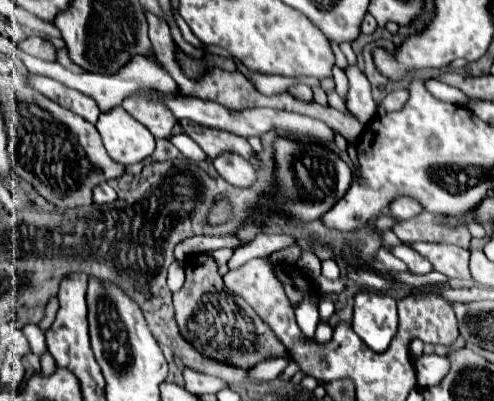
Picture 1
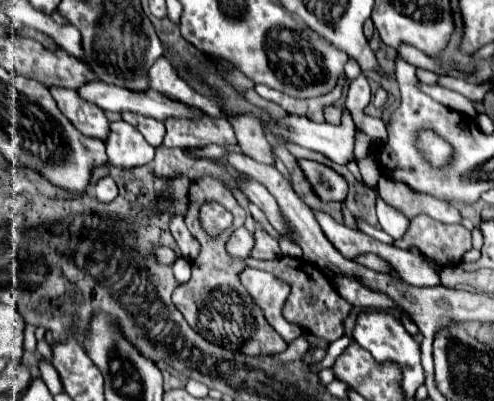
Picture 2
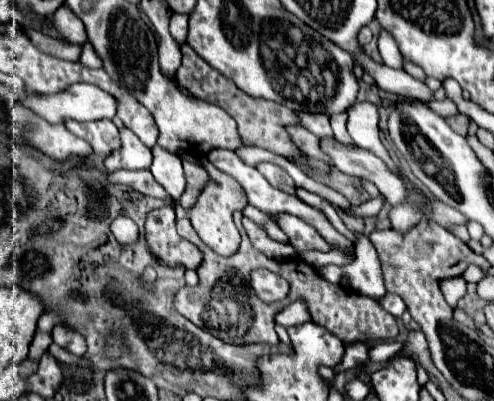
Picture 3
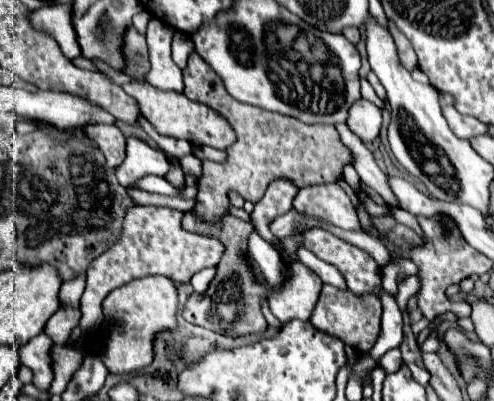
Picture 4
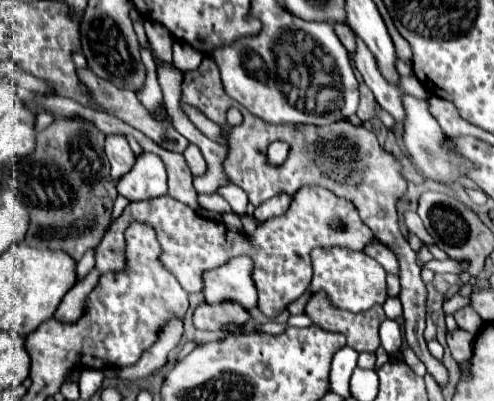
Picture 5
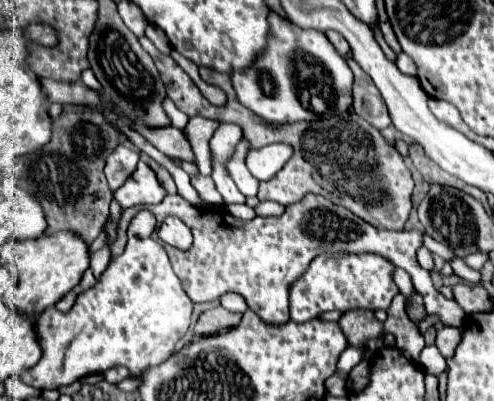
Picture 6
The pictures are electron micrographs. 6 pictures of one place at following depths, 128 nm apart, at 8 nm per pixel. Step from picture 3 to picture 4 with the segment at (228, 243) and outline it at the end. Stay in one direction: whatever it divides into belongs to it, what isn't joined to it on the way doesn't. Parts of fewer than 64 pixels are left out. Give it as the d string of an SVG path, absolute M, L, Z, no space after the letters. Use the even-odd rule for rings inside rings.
M190 54L188 66L182 70L184 74L184 94L190 100L198 100L212 110L226 116L226 120L232 124L238 142L228 148L228 160L222 164L214 161L202 160L202 176L198 180L198 194L196 194L196 206L190 210L194 216L208 224L220 222L222 216L230 214L230 198L228 194L234 190L244 200L258 202L264 196L266 186L278 178L290 178L298 188L322 184L322 182L334 182L342 176L342 166L346 162L352 162L348 148L342 146L338 132L334 126L328 124L304 124L298 118L284 116L278 112L268 112L244 102L238 102L232 98L220 76L200 60L198 54Z

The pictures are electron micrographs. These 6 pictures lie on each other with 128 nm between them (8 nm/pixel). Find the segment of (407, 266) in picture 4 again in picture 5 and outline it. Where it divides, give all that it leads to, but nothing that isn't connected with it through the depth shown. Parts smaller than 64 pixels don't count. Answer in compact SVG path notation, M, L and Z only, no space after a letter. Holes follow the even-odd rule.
M430 260L424 264L424 268L430 268L432 272L454 272L462 274L466 270L466 264L454 262L454 260ZM388 296L384 302L386 304L382 304L382 308L384 308L384 312L386 312L388 318L400 318L402 316L402 304L400 304L398 298Z

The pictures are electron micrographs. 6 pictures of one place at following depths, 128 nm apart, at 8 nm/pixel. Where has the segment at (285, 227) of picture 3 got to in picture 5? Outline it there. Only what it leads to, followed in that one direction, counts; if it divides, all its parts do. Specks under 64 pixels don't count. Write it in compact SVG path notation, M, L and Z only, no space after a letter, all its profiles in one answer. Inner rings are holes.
M346 246L338 248L314 248L312 250L312 266L314 278L310 284L310 292L324 290L334 306L350 312L362 312L372 308L374 304L382 304L388 296L386 292L386 272L372 256L364 250L352 250Z

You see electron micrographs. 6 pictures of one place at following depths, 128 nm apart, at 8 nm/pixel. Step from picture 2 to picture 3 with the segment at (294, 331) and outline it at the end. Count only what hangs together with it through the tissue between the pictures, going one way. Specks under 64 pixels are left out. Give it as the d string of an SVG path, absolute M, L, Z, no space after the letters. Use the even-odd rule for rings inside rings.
M256 270L250 274L250 284L256 292L256 296L270 304L270 302L276 302L276 300L282 300L286 298L288 294L288 282L276 274L272 274L270 270ZM296 302L296 304L290 304L278 313L276 324L280 324L282 328L292 328L292 326L304 324L308 318L306 314L308 314L306 306L302 302Z

